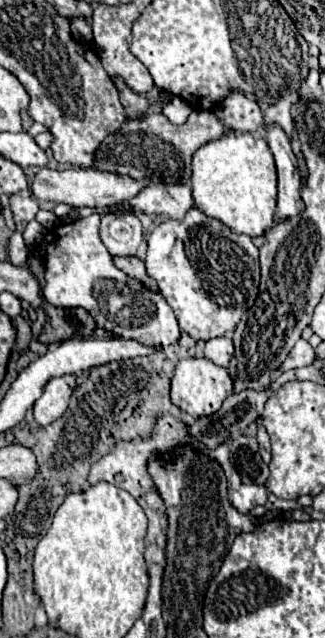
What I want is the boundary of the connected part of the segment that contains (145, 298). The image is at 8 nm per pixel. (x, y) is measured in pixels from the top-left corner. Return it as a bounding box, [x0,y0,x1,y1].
[42,214,180,346]

